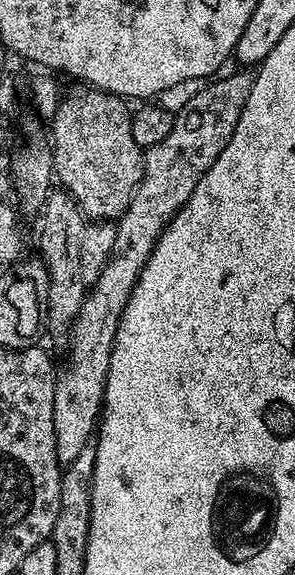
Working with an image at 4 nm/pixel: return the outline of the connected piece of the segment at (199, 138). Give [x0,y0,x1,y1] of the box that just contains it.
[53,70,253,466]

